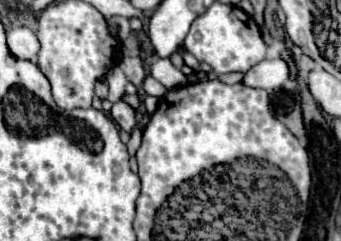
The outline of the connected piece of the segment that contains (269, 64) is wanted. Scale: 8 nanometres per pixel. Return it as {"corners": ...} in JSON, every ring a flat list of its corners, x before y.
{"corners":[[266,59,258,65,254,65,246,77,244,85,258,87,258,89,280,89,284,81,290,77,290,67,284,59]]}

